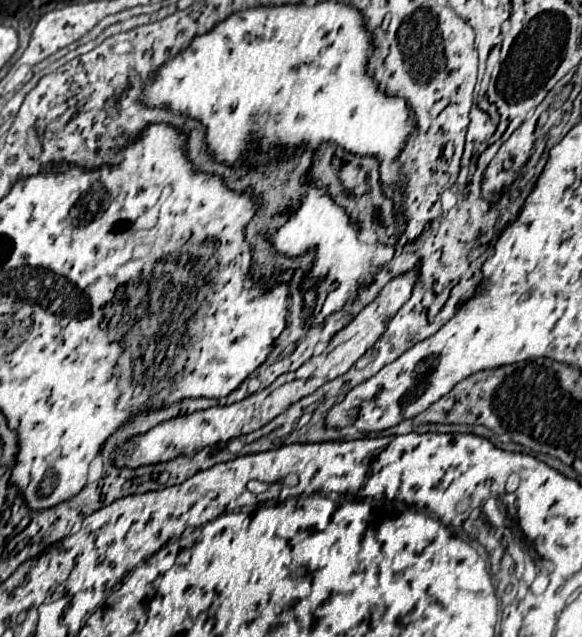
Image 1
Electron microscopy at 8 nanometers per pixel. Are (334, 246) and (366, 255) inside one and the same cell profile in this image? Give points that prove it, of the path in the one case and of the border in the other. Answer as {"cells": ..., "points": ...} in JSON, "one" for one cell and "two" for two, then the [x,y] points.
{"cells":"one","points":[[350,252]]}

